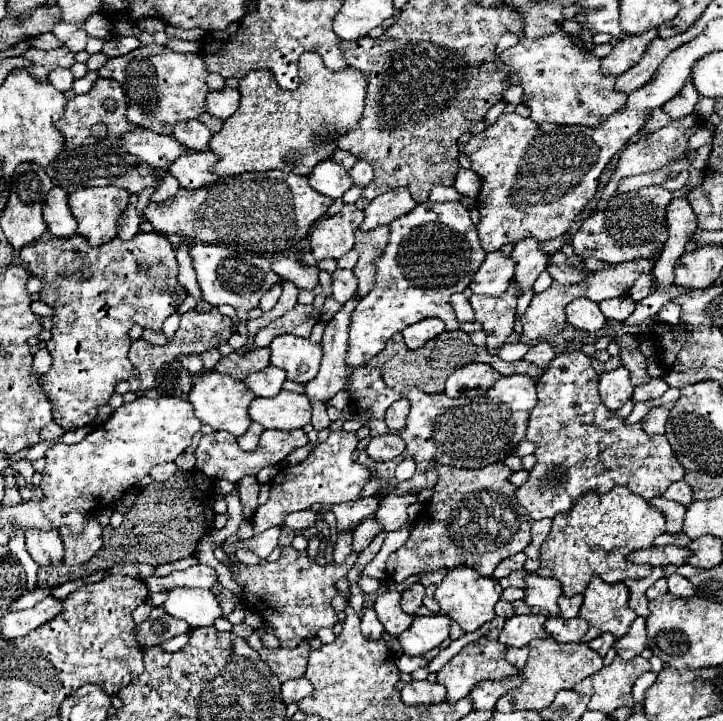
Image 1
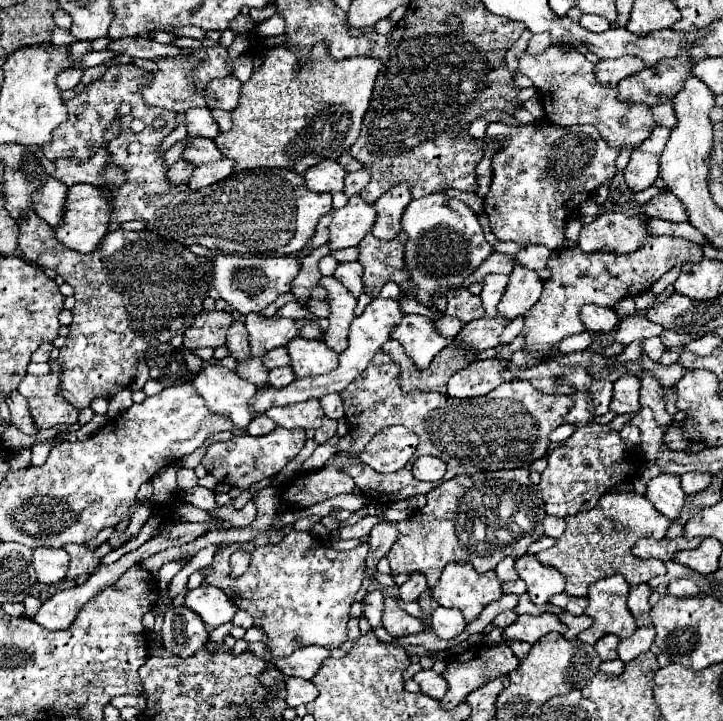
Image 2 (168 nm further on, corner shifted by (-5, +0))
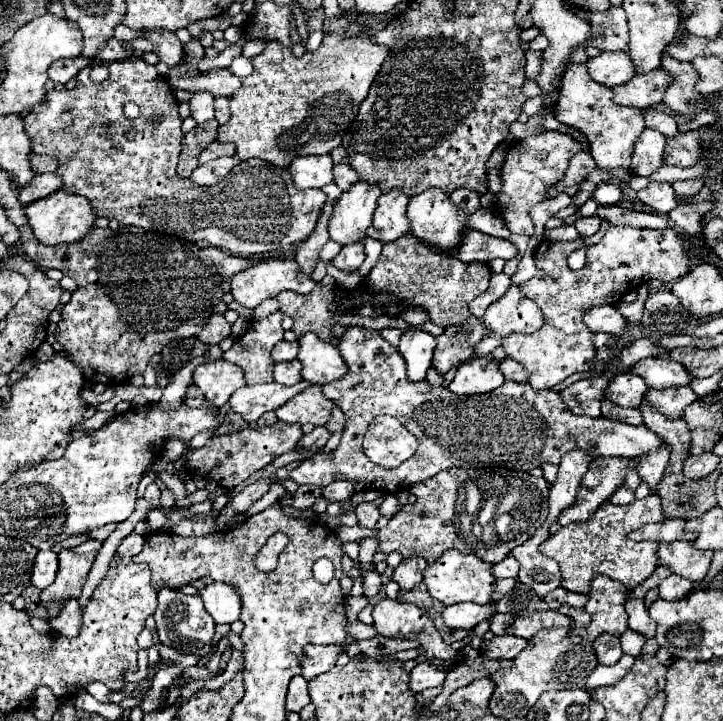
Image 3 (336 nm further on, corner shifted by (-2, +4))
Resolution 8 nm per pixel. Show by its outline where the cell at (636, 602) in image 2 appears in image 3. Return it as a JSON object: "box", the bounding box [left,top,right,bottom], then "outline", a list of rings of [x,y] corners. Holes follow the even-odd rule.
{"box":[626,600,656,638],"outline":[[[628,600],[626,602],[626,612],[628,612],[628,628],[634,632],[640,632],[646,638],[652,638],[656,634],[656,624],[648,616],[644,600]]]}

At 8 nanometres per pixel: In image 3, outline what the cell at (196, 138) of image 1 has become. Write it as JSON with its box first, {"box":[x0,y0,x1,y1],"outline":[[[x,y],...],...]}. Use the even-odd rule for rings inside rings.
{"box":[190,92,214,124],"outline":[[[196,92],[190,98],[190,116],[200,124],[214,118],[214,96],[210,92]]]}

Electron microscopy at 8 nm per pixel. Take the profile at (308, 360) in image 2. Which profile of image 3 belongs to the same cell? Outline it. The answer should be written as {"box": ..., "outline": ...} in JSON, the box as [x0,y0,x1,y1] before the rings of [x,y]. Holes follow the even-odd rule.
{"box":[298,334,348,384],"outline":[[[304,334],[298,338],[300,352],[298,360],[302,362],[302,378],[312,384],[330,384],[334,380],[342,380],[348,368],[342,360],[338,348],[330,342],[320,340],[316,334]]]}

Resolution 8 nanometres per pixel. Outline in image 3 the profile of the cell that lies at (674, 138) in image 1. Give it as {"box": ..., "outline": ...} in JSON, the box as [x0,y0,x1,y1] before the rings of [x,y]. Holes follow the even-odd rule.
{"box":[632,128,666,176],"outline":[[[650,128],[642,130],[642,136],[634,142],[634,154],[632,154],[632,174],[638,176],[650,176],[656,168],[662,166],[662,154],[664,154],[666,138],[660,132],[654,132]]]}

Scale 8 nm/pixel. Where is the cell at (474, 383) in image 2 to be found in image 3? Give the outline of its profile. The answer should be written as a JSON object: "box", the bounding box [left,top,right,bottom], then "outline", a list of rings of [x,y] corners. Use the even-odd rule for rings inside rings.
{"box":[448,356,504,396],"outline":[[[472,356],[470,360],[458,366],[456,376],[450,382],[448,390],[460,396],[474,396],[474,394],[492,392],[502,384],[504,384],[504,376],[500,374],[498,362],[492,356],[486,358]]]}

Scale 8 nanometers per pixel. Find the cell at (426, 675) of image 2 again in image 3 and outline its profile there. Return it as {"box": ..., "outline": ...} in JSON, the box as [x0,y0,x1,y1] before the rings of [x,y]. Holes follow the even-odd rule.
{"box":[410,662,444,692],"outline":[[[418,662],[410,672],[410,690],[424,692],[426,688],[440,686],[444,682],[444,670],[434,668],[430,662]]]}

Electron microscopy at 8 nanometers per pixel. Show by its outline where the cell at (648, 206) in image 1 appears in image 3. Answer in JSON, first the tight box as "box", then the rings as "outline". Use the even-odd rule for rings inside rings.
{"box":[574,216,600,238],"outline":[[[596,216],[578,218],[578,220],[574,222],[574,228],[580,232],[582,238],[586,238],[586,236],[592,236],[592,234],[596,234],[596,232],[600,230],[600,220],[598,220]]]}

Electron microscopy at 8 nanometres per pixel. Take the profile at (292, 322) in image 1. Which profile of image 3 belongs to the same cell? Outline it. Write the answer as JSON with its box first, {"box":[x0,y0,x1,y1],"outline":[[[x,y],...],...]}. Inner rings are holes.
{"box":[224,312,282,384],"outline":[[[274,312],[264,320],[250,322],[246,334],[224,352],[224,360],[240,366],[246,372],[248,384],[272,382],[272,348],[282,340],[282,312]]]}

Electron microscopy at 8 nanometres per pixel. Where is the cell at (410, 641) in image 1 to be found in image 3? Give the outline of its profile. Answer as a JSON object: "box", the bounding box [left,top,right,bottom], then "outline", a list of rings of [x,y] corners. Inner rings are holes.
{"box":[442,602,496,630],"outline":[[[462,602],[462,604],[452,604],[446,606],[442,612],[444,622],[450,628],[464,628],[464,630],[472,630],[476,628],[480,622],[490,620],[496,614],[494,604],[472,604],[472,602]]]}

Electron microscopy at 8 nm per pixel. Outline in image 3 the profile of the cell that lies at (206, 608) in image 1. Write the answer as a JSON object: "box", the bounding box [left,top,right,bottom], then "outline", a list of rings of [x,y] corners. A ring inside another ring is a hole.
{"box":[200,582,242,624],"outline":[[[212,582],[204,590],[200,590],[204,606],[216,624],[232,624],[240,620],[242,604],[238,590],[224,582]]]}

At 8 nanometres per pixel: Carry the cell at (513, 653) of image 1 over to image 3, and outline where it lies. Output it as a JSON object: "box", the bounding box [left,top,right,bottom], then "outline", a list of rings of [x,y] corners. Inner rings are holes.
{"box":[480,634,528,660],"outline":[[[504,634],[504,636],[494,636],[492,640],[482,642],[480,654],[486,656],[486,658],[496,658],[496,660],[498,660],[498,658],[512,660],[512,658],[516,658],[526,646],[528,646],[528,640],[518,638],[518,636]]]}

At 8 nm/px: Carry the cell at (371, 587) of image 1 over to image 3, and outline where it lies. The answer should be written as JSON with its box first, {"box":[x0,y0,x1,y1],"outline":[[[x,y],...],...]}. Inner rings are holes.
{"box":[358,538,378,564],"outline":[[[364,538],[360,542],[360,552],[358,552],[358,562],[360,564],[372,564],[372,558],[376,554],[376,546],[378,546],[378,540],[376,538]]]}

